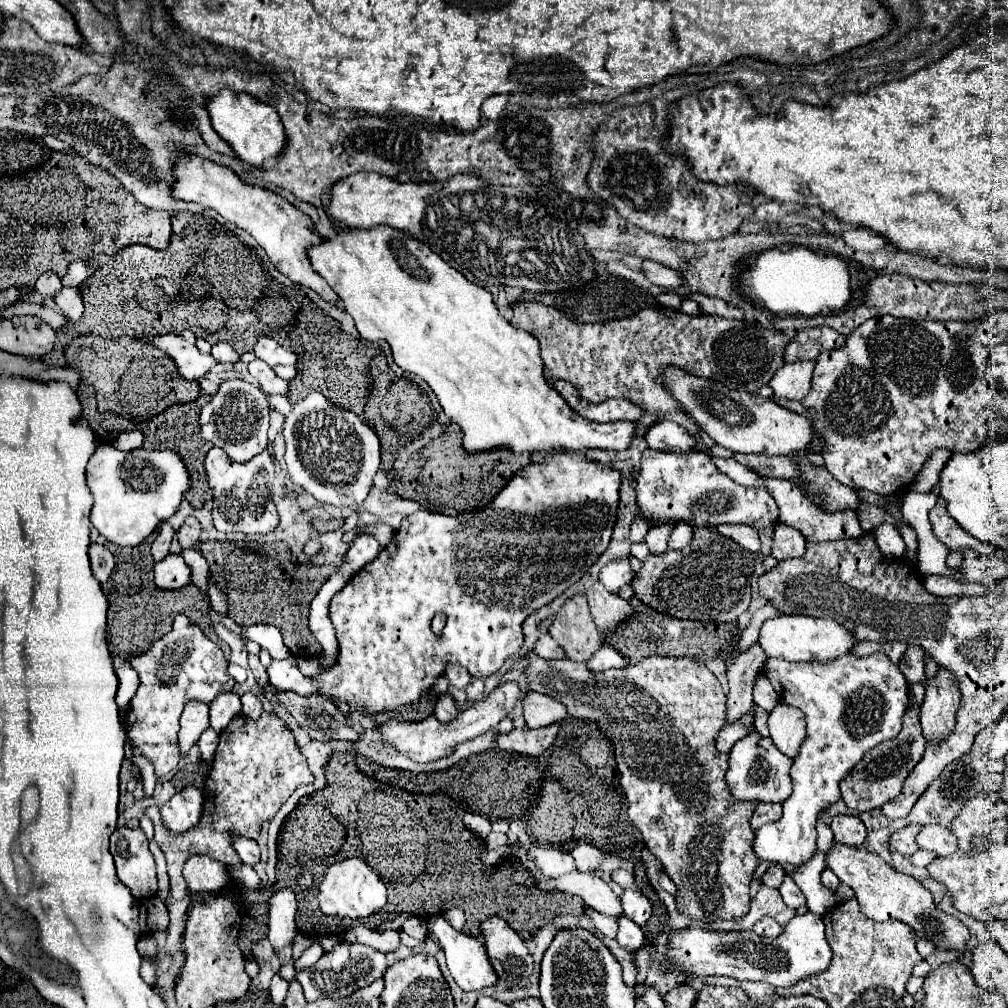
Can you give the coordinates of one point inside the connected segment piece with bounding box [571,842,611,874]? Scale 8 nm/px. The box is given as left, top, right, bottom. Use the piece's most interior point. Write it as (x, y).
(588, 858)

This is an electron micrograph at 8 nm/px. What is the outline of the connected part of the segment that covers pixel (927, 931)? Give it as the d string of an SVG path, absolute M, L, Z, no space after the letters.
M833 844L831 852L827 854L827 866L839 876L843 884L853 888L861 912L871 920L905 922L915 932L917 938L933 942L939 950L957 950L959 954L965 952L965 944L969 940L969 928L955 916L939 910L937 904L933 902L933 894L913 876L897 872L875 854L869 854L861 848L849 848L839 844Z

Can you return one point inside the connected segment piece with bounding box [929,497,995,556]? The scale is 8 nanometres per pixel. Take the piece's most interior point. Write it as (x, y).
(950, 533)

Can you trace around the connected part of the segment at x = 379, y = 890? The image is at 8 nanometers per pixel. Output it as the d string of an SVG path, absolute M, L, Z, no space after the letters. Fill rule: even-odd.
M345 858L327 868L325 880L319 886L319 906L321 912L327 916L339 918L367 918L379 912L387 902L387 886L385 882L371 870L367 862L361 858Z

